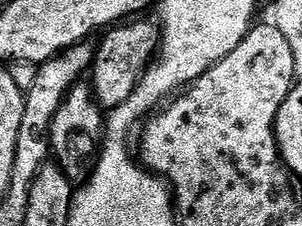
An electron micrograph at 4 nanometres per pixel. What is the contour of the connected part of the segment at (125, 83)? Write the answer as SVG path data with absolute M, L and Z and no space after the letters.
M140 18L115 25L95 47L95 61L89 72L89 83L95 92L95 99L104 112L110 113L125 102L139 84L139 78L151 66L159 50L161 31L154 22Z

